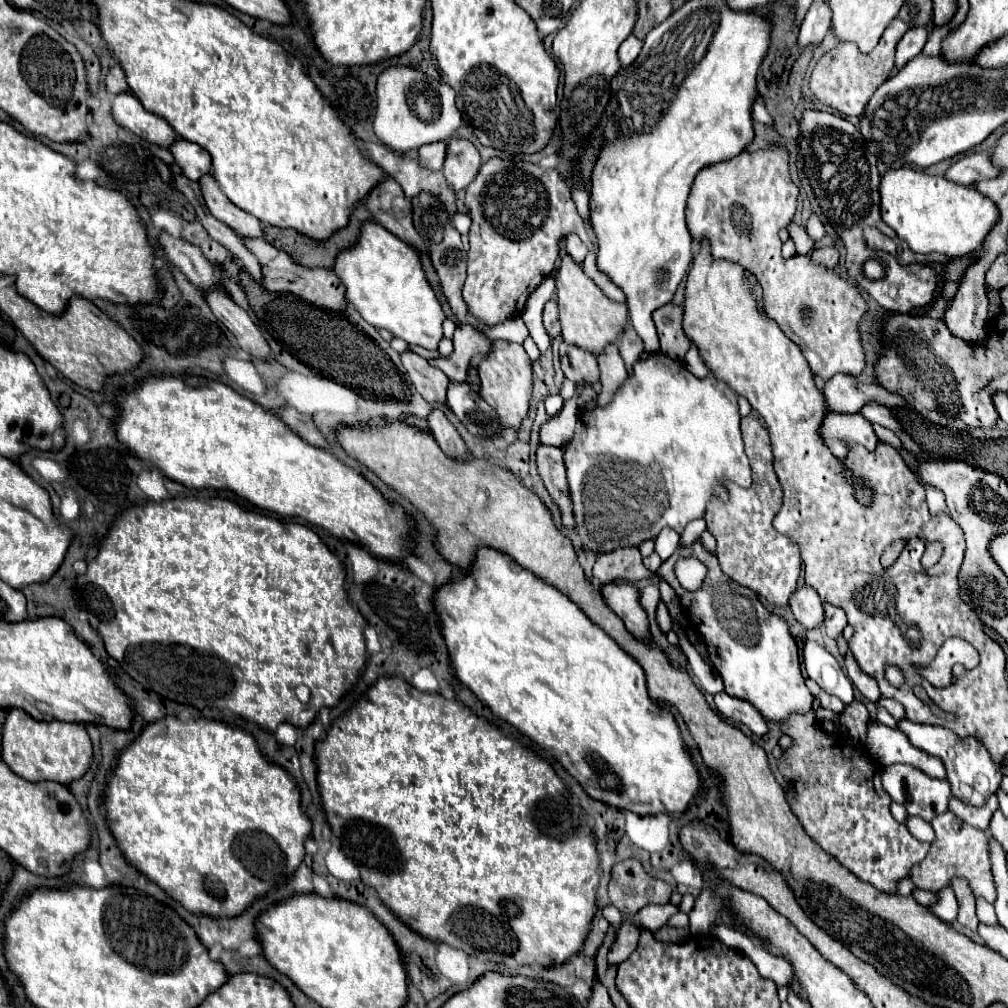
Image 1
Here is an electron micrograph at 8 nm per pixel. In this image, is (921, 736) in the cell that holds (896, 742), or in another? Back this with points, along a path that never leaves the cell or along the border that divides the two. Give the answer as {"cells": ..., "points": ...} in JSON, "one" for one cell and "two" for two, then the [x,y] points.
{"cells":"two","points":[[897,727],[905,734],[915,748],[920,748],[923,752],[927,752],[931,756],[937,756],[938,759],[942,760],[946,768],[946,779]]}

